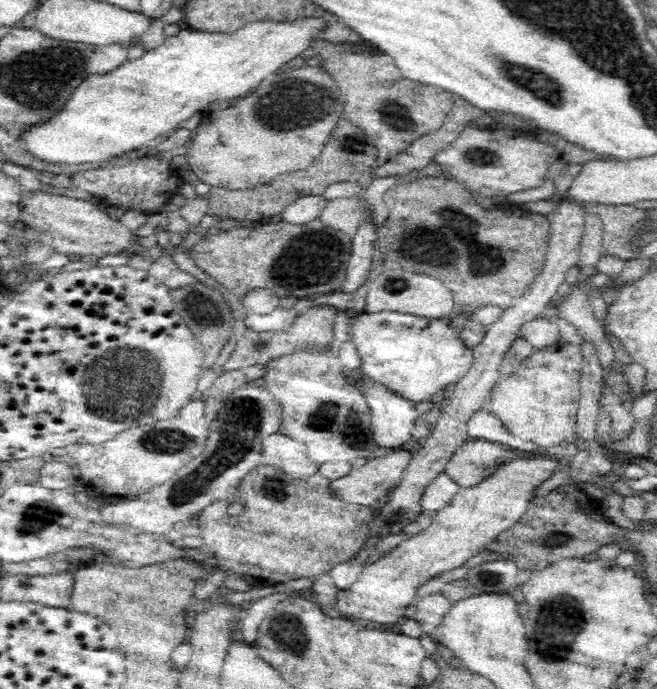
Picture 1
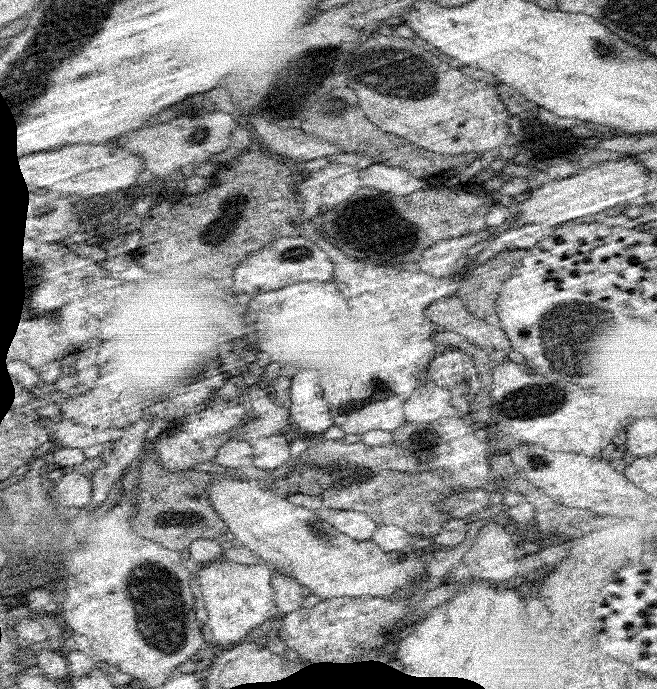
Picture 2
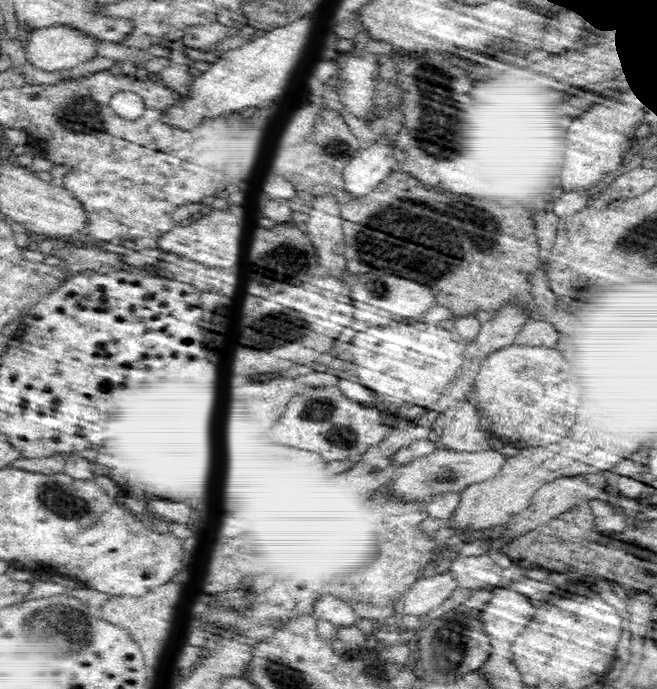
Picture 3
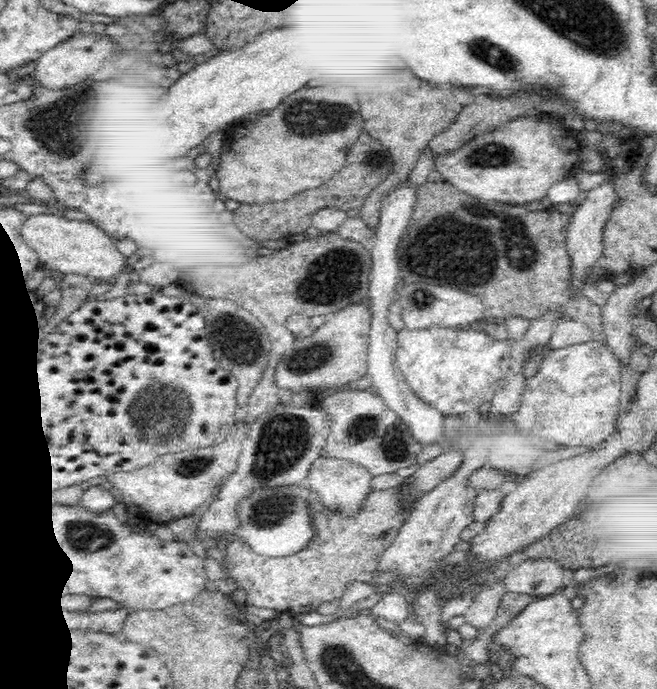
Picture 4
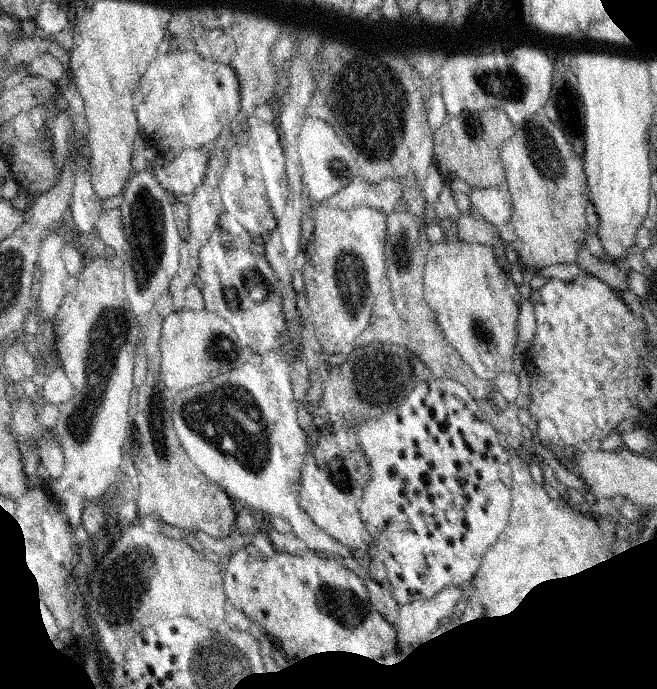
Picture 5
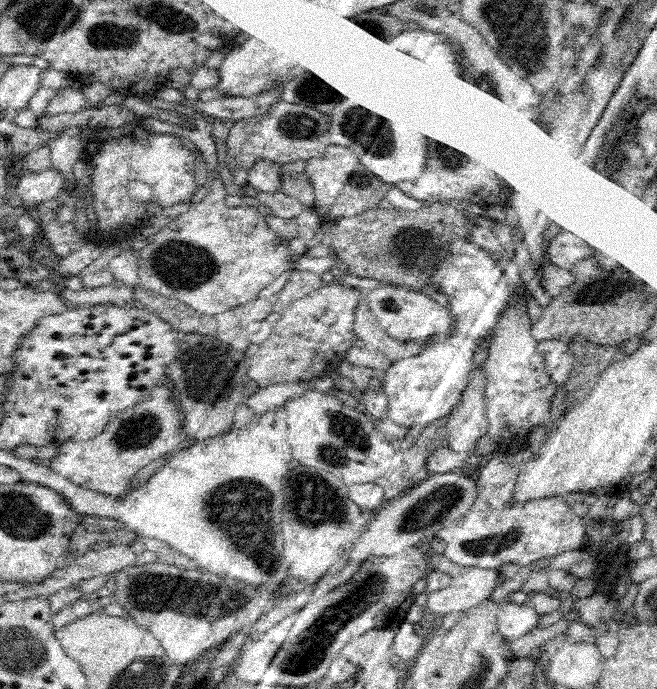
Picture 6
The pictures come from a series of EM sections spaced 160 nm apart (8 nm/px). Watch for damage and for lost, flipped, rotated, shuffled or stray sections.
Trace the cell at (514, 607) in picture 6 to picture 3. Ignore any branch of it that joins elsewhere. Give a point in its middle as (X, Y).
(503, 617)

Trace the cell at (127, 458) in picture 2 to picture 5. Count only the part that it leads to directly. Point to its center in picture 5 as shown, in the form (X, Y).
(181, 100)

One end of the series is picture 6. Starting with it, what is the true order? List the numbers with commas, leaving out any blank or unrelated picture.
6, 5, 3, 4, 1, 2

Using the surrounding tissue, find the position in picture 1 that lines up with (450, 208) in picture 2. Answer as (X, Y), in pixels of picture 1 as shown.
(239, 245)

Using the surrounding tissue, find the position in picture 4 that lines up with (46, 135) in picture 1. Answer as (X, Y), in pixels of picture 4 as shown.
(64, 167)

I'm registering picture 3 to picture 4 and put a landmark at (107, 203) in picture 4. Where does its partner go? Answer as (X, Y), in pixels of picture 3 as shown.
(100, 178)

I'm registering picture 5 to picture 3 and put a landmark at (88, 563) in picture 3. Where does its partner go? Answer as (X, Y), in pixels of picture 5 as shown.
(269, 610)

